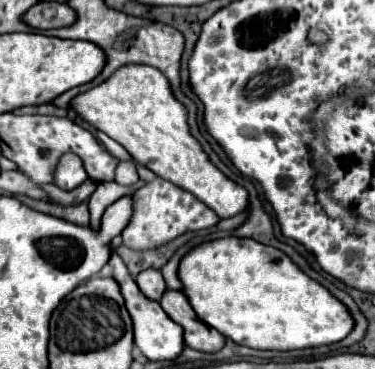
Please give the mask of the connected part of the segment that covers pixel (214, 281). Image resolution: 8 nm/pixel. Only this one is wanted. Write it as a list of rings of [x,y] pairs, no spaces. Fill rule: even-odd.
[[[254,239],[204,241],[180,259],[178,277],[200,321],[252,349],[290,351],[330,345],[354,327],[354,319],[334,295],[310,279],[286,253]]]

